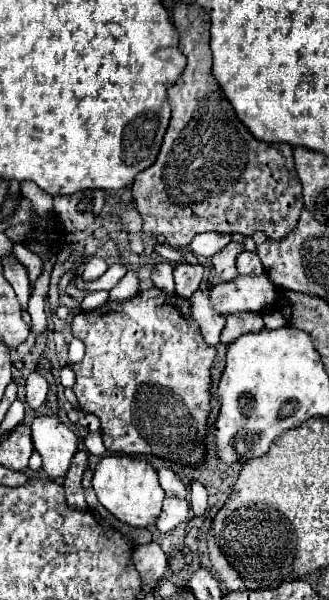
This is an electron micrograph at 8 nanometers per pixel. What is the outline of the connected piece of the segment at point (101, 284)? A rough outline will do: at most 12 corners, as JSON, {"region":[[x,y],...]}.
{"region":[[110,266],[104,276],[90,284],[80,274],[78,286],[110,292],[124,276],[124,266]]}

